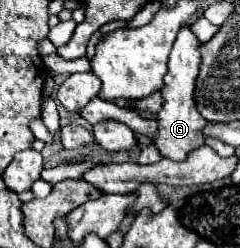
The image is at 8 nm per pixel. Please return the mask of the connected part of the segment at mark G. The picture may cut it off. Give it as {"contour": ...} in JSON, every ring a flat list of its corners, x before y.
{"contour":[[183,26,175,38,175,44,169,56,169,72,163,78,165,102,157,116,159,136,155,140,155,146,159,148,159,152,163,152,165,158,171,158,171,160,185,160,187,152,205,144,205,138,201,136,201,128,205,120,203,116,199,116,199,110,195,104,195,80,199,74,199,64,201,64,201,42,197,40,197,36,191,32,189,26]]}

